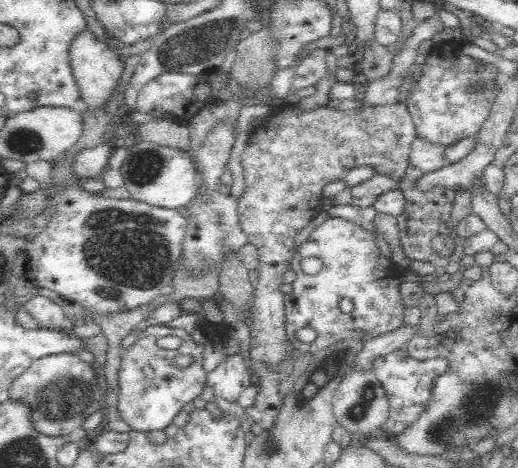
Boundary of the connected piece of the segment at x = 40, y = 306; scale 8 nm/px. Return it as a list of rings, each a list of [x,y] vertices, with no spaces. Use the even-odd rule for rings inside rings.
[[[35,295],[29,301],[22,304],[35,322],[41,328],[60,331],[61,328],[73,329],[74,321],[69,319],[63,312],[58,301],[52,301],[43,295]]]

